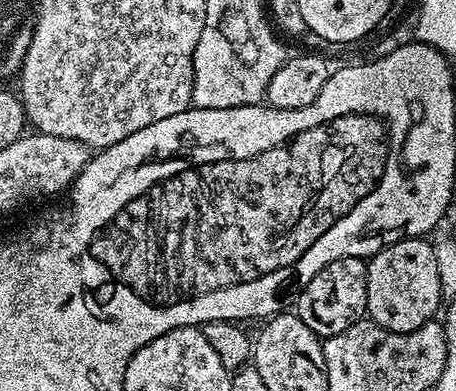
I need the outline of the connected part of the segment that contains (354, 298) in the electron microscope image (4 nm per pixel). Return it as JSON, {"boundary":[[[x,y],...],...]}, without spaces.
{"boundary":[[[343,257],[334,259],[310,279],[300,290],[300,298],[296,301],[294,312],[296,316],[314,331],[316,336],[323,339],[338,335],[338,331],[346,331],[354,322],[365,316],[368,304],[366,303],[366,279],[368,266],[363,257]]]}

